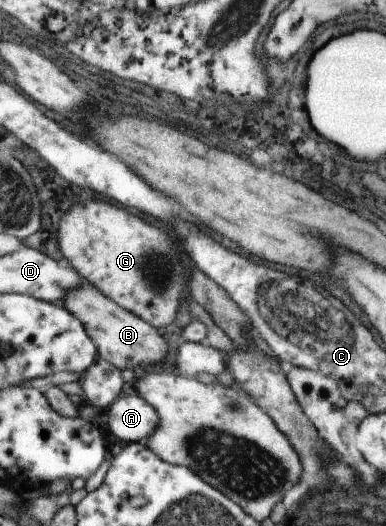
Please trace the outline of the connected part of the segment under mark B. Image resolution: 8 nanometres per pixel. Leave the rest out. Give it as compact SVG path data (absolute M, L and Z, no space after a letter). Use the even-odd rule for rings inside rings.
M85 281L81 288L67 294L63 304L88 327L89 334L100 348L100 358L112 363L120 371L133 370L137 366L152 366L163 362L167 357L169 344L157 328L152 323L145 322L140 315L133 314L133 311L125 310L125 307L113 302L100 288Z

